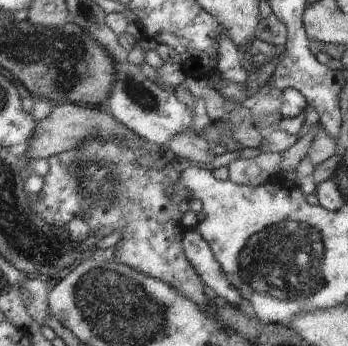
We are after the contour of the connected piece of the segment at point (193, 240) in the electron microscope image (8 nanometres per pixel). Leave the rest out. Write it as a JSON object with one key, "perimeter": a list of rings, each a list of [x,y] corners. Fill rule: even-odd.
{"perimeter":[[[190,227],[182,229],[180,233],[180,247],[190,263],[190,267],[196,271],[204,287],[210,287],[226,305],[238,307],[240,303],[240,293],[228,283],[220,263],[214,259],[208,243],[202,239],[202,235]]]}

